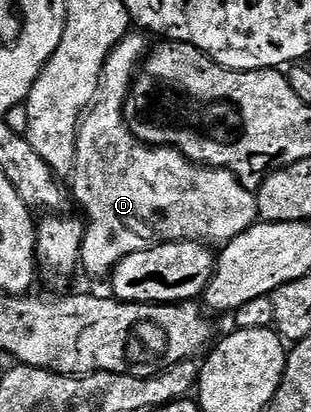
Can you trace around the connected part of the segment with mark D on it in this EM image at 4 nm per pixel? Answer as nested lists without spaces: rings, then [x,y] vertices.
[[[131,31],[119,40],[117,47],[113,47],[103,68],[99,95],[79,123],[75,170],[69,175],[69,188],[72,198],[83,208],[85,228],[79,264],[82,272],[87,272],[91,277],[110,278],[115,265],[126,256],[151,249],[155,245],[169,244],[171,241],[226,243],[256,224],[259,217],[255,194],[241,187],[239,180],[227,169],[209,169],[205,165],[196,165],[178,149],[147,145],[135,138],[127,126],[123,108],[141,62],[148,52],[146,39],[142,32]]]

